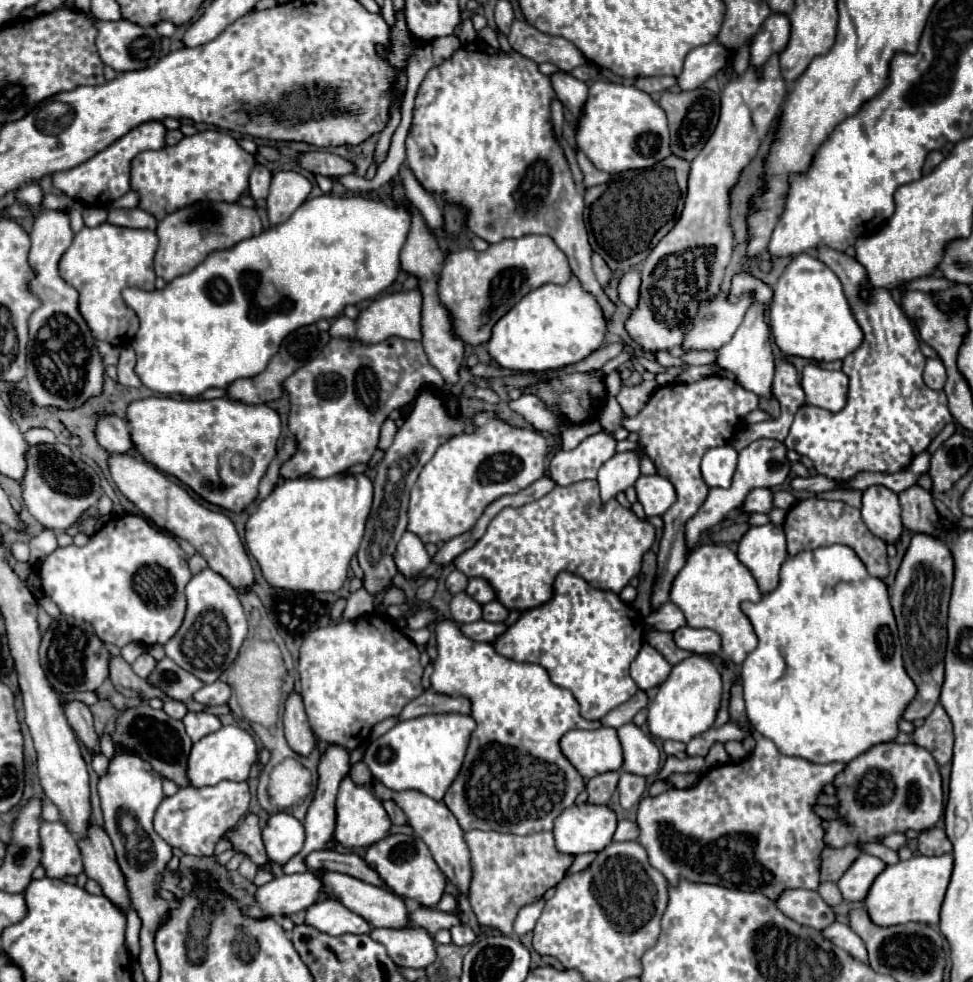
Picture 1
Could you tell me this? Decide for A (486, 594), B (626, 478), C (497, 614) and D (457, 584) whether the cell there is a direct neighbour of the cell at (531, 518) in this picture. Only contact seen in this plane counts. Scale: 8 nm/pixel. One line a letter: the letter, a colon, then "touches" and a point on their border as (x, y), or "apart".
A: touches (488, 582)
B: touches (600, 495)
C: touches (503, 604)
D: touches (462, 572)

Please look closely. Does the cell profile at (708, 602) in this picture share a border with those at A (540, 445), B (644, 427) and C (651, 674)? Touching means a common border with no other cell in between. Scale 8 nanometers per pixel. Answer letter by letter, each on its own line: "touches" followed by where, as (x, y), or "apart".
A: apart
B: touches (676, 574)
C: apart

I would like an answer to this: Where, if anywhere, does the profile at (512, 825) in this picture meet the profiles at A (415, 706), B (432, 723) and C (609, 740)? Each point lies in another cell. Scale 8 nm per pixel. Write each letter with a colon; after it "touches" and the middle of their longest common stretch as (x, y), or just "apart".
A: touches (454, 696)
B: touches (463, 758)
C: touches (564, 754)

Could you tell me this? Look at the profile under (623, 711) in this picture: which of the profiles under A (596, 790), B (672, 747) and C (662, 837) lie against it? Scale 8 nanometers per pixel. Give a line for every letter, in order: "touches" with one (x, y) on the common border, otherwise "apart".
A: apart
B: apart
C: apart

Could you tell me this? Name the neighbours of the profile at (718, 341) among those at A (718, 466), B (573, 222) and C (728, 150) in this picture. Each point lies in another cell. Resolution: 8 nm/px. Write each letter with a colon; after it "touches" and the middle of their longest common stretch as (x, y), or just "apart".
A: apart
B: apart
C: touches (693, 314)

